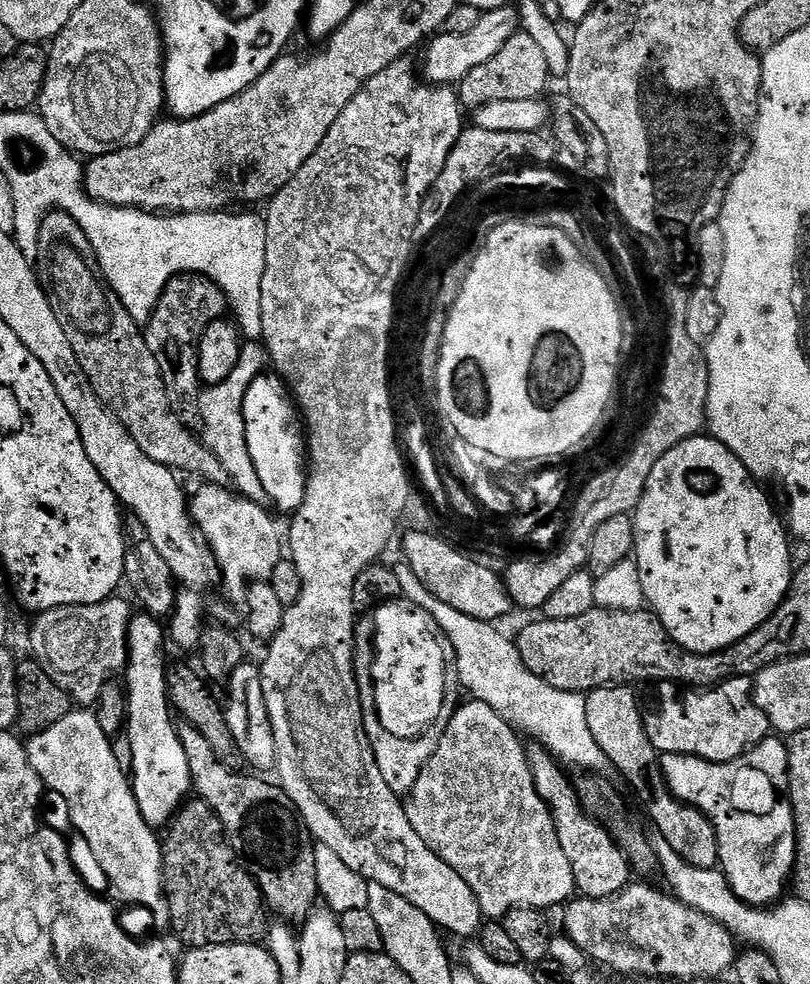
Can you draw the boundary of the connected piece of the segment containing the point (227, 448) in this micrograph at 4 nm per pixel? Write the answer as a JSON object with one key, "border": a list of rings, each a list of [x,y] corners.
{"border":[[[245,343],[240,349],[238,366],[234,366],[234,374],[230,374],[230,378],[226,378],[226,382],[205,387],[200,394],[200,423],[204,445],[214,453],[218,462],[222,462],[222,466],[226,466],[229,479],[238,489],[239,495],[254,501],[255,504],[263,505],[269,503],[269,498],[258,476],[258,470],[254,468],[254,458],[250,456],[250,446],[246,444],[244,399],[246,392],[250,390],[250,386],[255,380],[265,375],[269,364],[268,350],[263,343]]]}

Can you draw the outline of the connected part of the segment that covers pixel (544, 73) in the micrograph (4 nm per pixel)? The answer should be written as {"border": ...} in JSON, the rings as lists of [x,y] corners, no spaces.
{"border":[[[518,31],[514,38],[510,38],[510,42],[506,42],[506,46],[502,46],[502,50],[498,50],[498,54],[494,54],[494,58],[490,58],[490,62],[482,62],[482,66],[466,74],[466,78],[458,85],[458,95],[465,109],[475,110],[490,102],[514,102],[522,98],[535,100],[543,97],[548,82],[550,75],[541,47],[530,34]]]}

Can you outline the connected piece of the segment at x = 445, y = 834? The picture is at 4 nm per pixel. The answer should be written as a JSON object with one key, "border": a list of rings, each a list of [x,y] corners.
{"border":[[[469,699],[467,703],[461,708],[459,705],[453,711],[448,729],[438,750],[434,750],[430,762],[422,770],[418,782],[414,784],[414,790],[409,792],[406,797],[410,826],[414,826],[414,830],[418,830],[418,838],[422,838],[422,842],[426,842],[426,846],[430,846],[430,850],[434,850],[434,854],[438,854],[438,858],[442,858],[442,862],[446,862],[446,866],[451,866],[452,869],[458,870],[458,874],[462,874],[466,886],[470,886],[470,890],[474,890],[480,911],[485,917],[502,918],[507,912],[512,912],[516,908],[549,910],[548,908],[558,907],[557,909],[559,909],[577,895],[574,870],[570,870],[570,861],[566,859],[566,854],[562,851],[562,842],[558,842],[558,830],[554,826],[552,811],[545,800],[540,797],[534,784],[534,774],[530,770],[526,744],[523,744],[525,741],[521,739],[512,725],[506,723],[490,706],[486,706],[486,702]]]}

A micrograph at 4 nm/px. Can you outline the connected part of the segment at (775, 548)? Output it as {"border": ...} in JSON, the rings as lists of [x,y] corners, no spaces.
{"border":[[[708,434],[691,436],[686,442],[674,446],[674,450],[662,454],[662,458],[658,458],[654,470],[650,470],[646,490],[642,494],[642,498],[632,516],[632,525],[636,535],[634,559],[638,570],[642,574],[642,590],[644,591],[645,601],[650,605],[651,611],[656,613],[656,616],[662,622],[662,626],[670,634],[670,638],[674,642],[678,642],[678,646],[682,646],[687,652],[710,654],[734,646],[734,642],[746,638],[755,628],[762,626],[762,622],[770,619],[775,614],[776,607],[788,597],[788,589],[792,587],[794,571],[792,548],[788,545],[790,532],[782,516],[782,521],[780,521],[775,506],[768,501],[767,494],[760,488],[763,488],[761,481],[749,474],[746,466],[742,466],[742,462],[737,456],[726,446],[722,446],[722,442],[718,442]]]}

